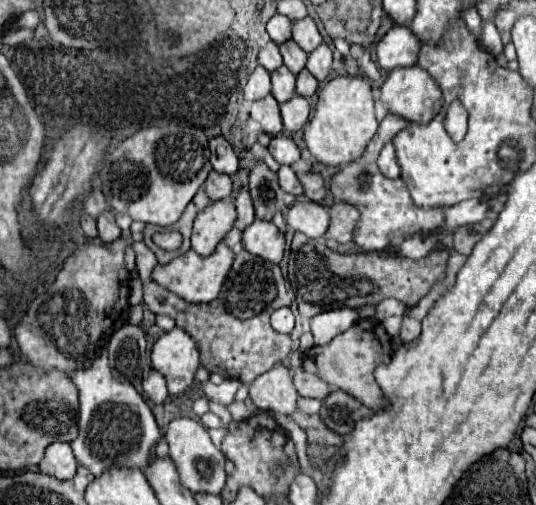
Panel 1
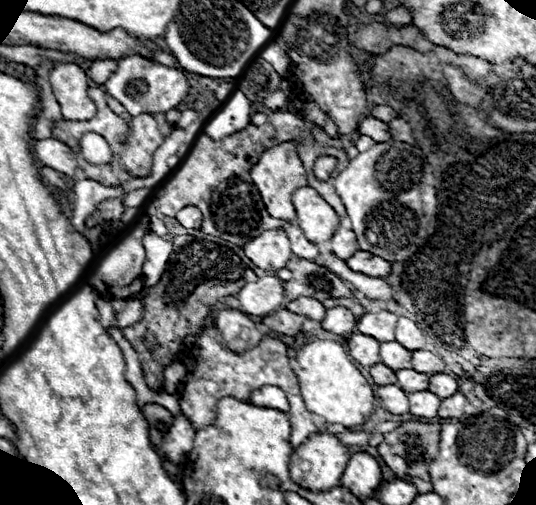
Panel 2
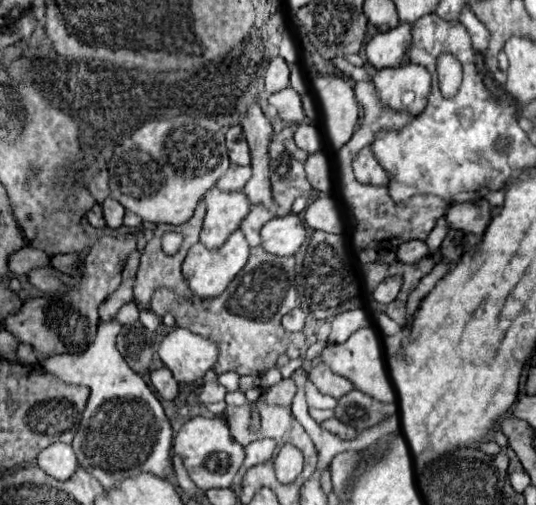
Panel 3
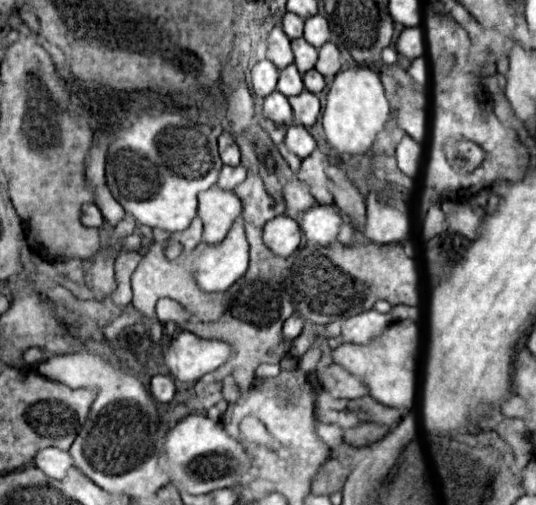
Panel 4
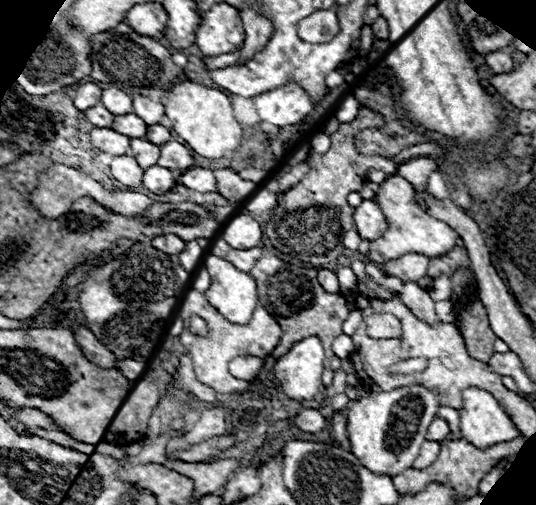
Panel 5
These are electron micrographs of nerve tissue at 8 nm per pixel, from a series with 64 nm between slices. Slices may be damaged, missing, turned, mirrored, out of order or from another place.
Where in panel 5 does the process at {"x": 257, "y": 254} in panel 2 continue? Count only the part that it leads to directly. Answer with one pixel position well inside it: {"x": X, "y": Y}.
{"x": 243, "y": 231}

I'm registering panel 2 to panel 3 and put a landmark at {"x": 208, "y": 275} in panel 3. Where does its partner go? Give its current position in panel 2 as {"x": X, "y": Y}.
{"x": 275, "y": 177}

